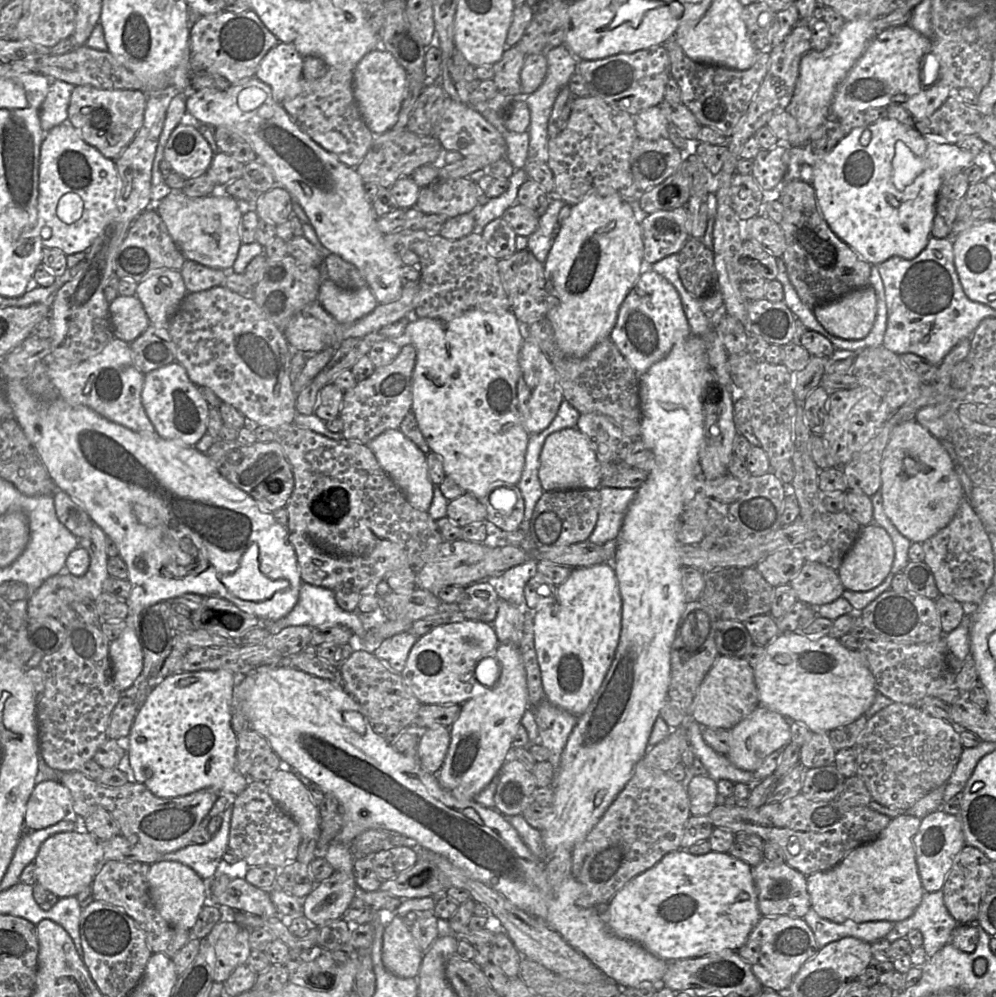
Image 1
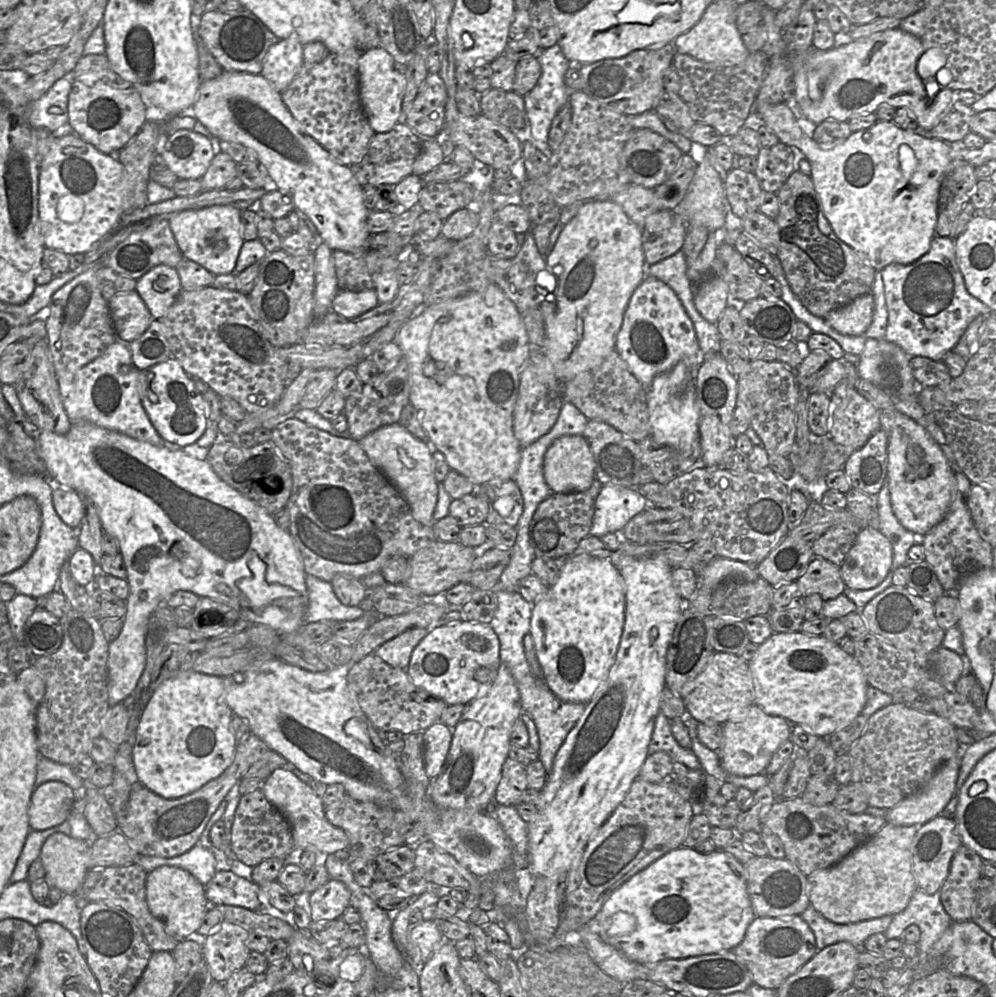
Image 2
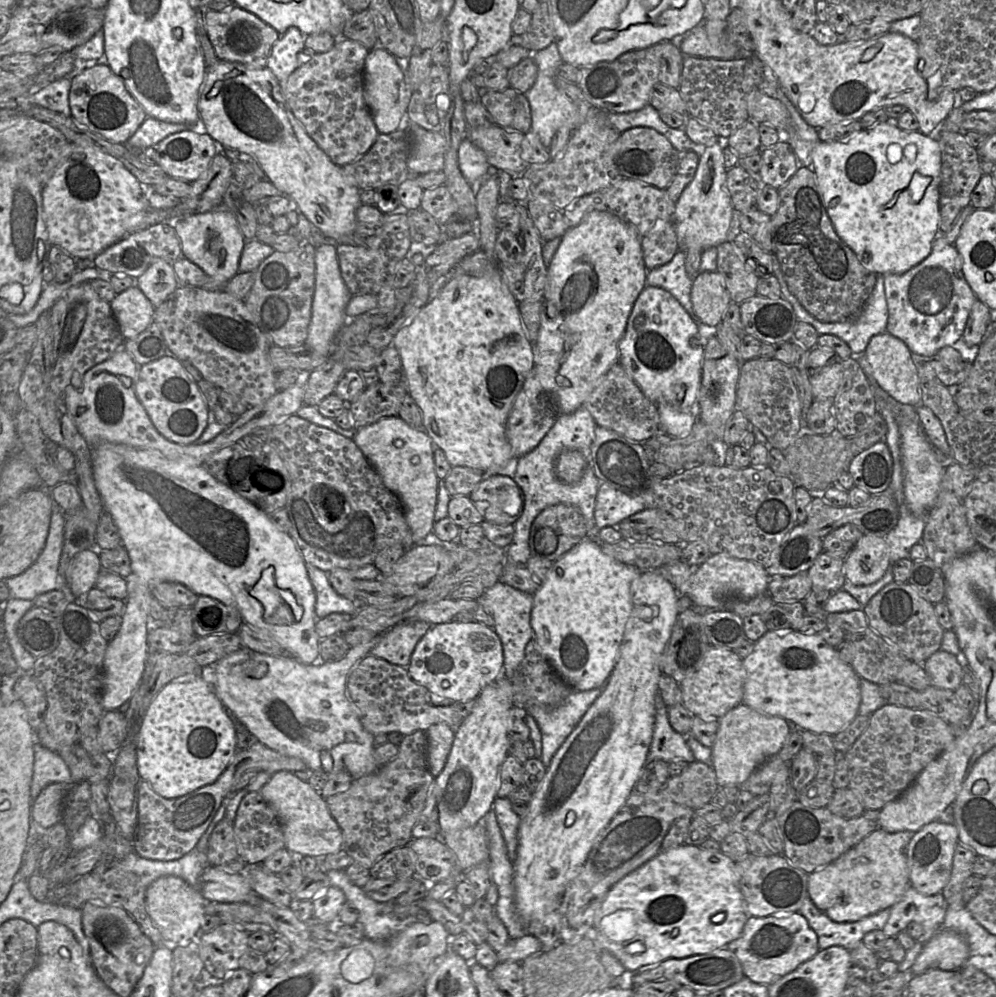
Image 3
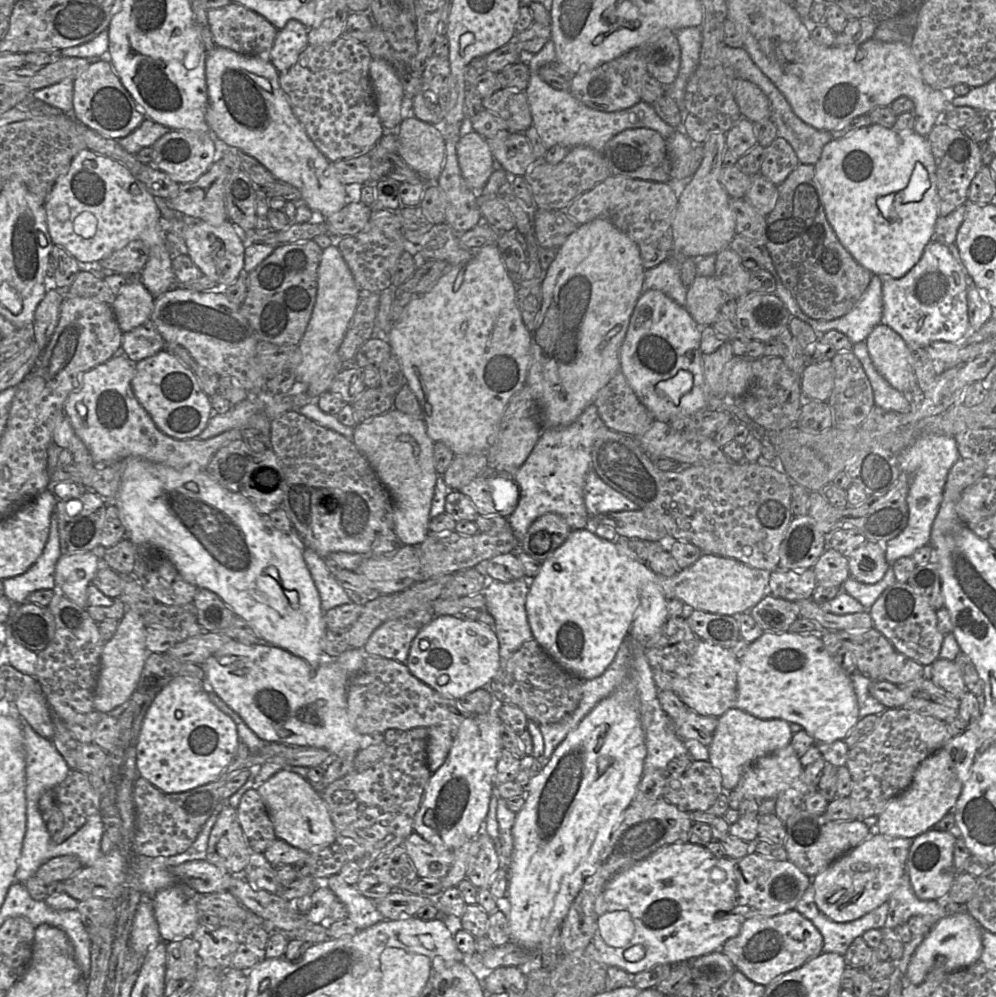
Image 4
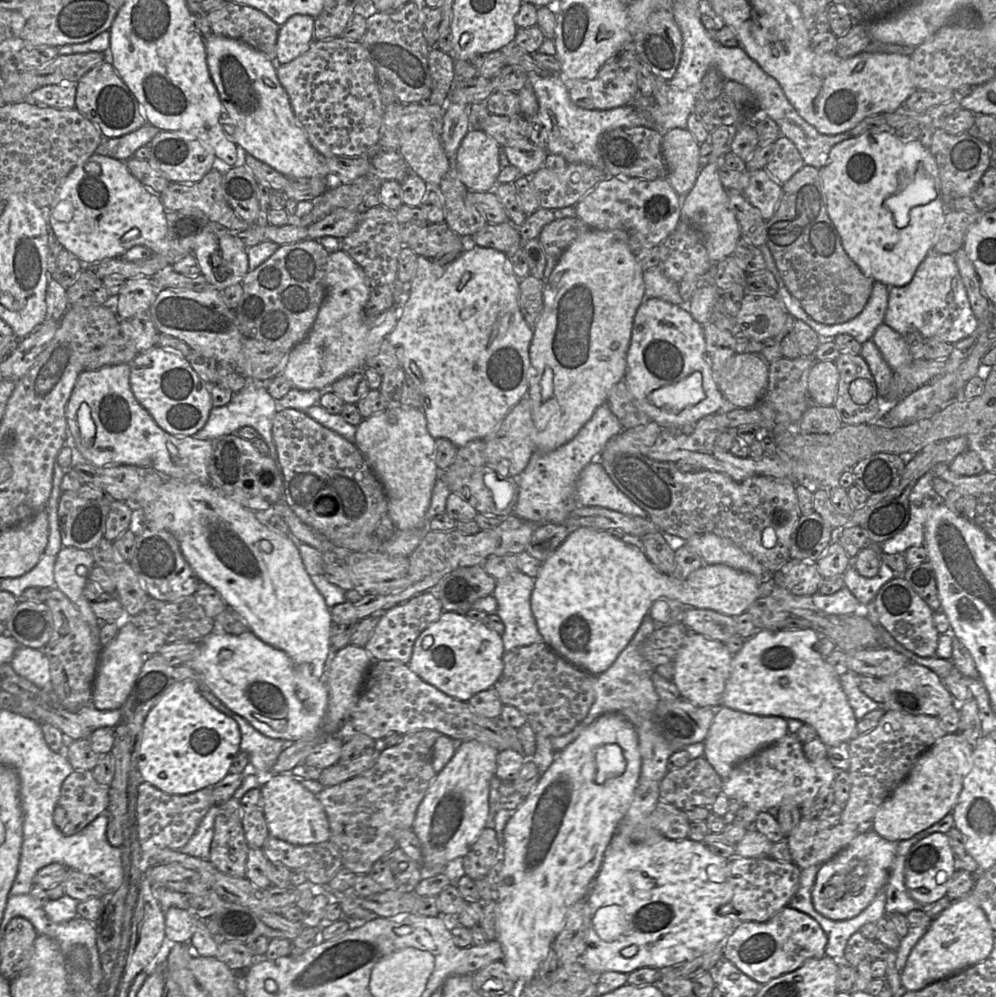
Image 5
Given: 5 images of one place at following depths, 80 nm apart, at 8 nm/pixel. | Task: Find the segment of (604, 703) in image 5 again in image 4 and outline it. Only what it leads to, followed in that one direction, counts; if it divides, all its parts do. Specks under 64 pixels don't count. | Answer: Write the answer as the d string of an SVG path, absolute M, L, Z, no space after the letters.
M629 635L621 644L607 670L599 677L584 680L581 700L576 709L558 722L539 725L544 740L545 762L550 760L557 746L601 700L616 693L622 687L637 702L647 748L644 769L667 770L667 765L673 758L688 754L684 740L675 732L673 720L664 712L659 702L659 689L655 684L653 669L646 658L646 644L633 640Z

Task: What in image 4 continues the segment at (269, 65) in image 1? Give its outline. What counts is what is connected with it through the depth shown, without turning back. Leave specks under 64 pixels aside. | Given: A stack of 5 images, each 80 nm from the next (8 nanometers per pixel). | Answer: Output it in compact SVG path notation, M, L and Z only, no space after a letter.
M292 19L278 31L271 50L270 62L279 73L287 72L299 59L300 54L309 45L308 31L304 24Z

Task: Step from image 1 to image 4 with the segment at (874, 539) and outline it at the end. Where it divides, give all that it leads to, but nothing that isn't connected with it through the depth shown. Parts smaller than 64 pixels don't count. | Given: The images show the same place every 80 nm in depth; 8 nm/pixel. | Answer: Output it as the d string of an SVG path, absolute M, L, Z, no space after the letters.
M866 541L848 557L849 574L858 582L879 582L888 569L885 545Z

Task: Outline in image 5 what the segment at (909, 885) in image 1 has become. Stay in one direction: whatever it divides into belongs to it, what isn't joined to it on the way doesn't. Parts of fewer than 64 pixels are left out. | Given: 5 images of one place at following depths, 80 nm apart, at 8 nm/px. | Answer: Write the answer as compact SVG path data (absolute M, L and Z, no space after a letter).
M875 831L859 833L853 841L831 860L823 863L817 872L812 889L812 903L816 911L831 920L848 920L859 915L874 900L887 883L897 852L897 843L891 842Z

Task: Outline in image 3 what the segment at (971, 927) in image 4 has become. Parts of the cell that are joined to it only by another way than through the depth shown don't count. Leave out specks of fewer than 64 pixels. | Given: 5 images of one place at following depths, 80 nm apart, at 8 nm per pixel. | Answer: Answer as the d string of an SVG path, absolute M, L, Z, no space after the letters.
M942 928L923 945L910 971L918 976L934 969L957 970L966 965L968 957L969 947L963 936Z

